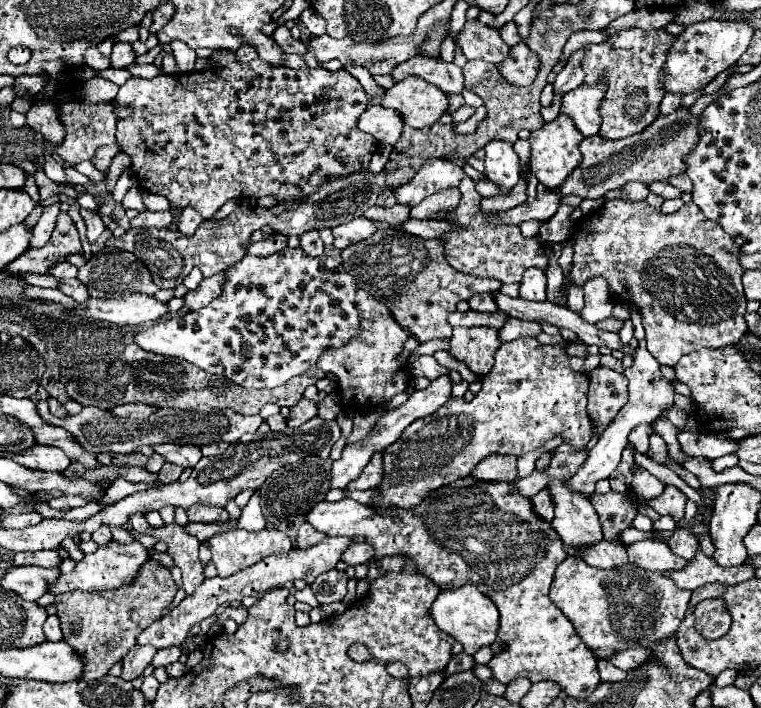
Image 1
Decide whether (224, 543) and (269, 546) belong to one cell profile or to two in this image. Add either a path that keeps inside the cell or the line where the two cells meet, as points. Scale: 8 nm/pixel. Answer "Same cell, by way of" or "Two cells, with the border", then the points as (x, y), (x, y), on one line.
Same cell, by way of (246, 548)

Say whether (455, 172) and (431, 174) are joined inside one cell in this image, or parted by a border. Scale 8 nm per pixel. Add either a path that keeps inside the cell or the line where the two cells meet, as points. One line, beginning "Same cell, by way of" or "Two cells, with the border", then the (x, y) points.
Same cell, by way of (444, 176)

